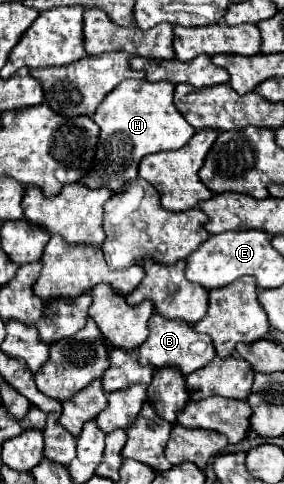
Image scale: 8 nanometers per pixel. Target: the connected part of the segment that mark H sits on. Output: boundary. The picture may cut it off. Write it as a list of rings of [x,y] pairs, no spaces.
[[[125,79],[103,99],[101,107],[95,111],[93,121],[99,125],[99,141],[95,147],[95,163],[81,177],[83,187],[107,187],[113,193],[121,193],[129,181],[137,179],[139,161],[145,155],[179,149],[195,133],[195,129],[185,121],[185,117],[173,105],[173,83],[167,81],[145,81],[145,79]]]

